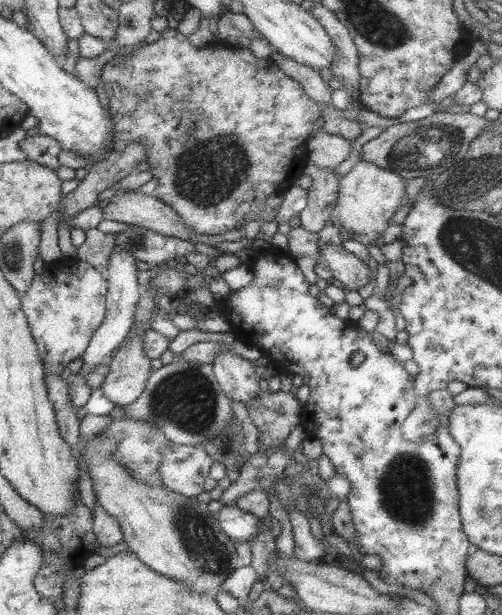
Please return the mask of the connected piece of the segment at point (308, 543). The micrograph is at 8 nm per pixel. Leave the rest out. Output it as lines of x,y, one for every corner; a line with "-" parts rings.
284,508
292,526
294,540
294,558
300,562
316,562
322,556
330,556
327,548
310,533
307,519
295,508

